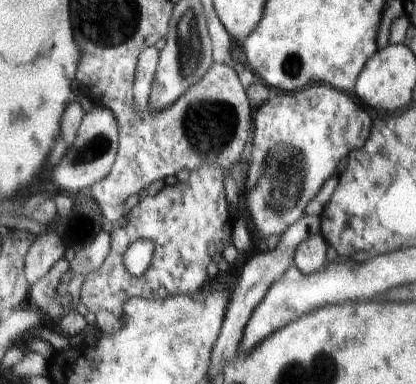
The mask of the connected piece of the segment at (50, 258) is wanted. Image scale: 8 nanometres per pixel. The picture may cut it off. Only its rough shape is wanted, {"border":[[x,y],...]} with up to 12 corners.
{"border":[[53,231],[41,233],[27,254],[34,284],[64,257]]}

